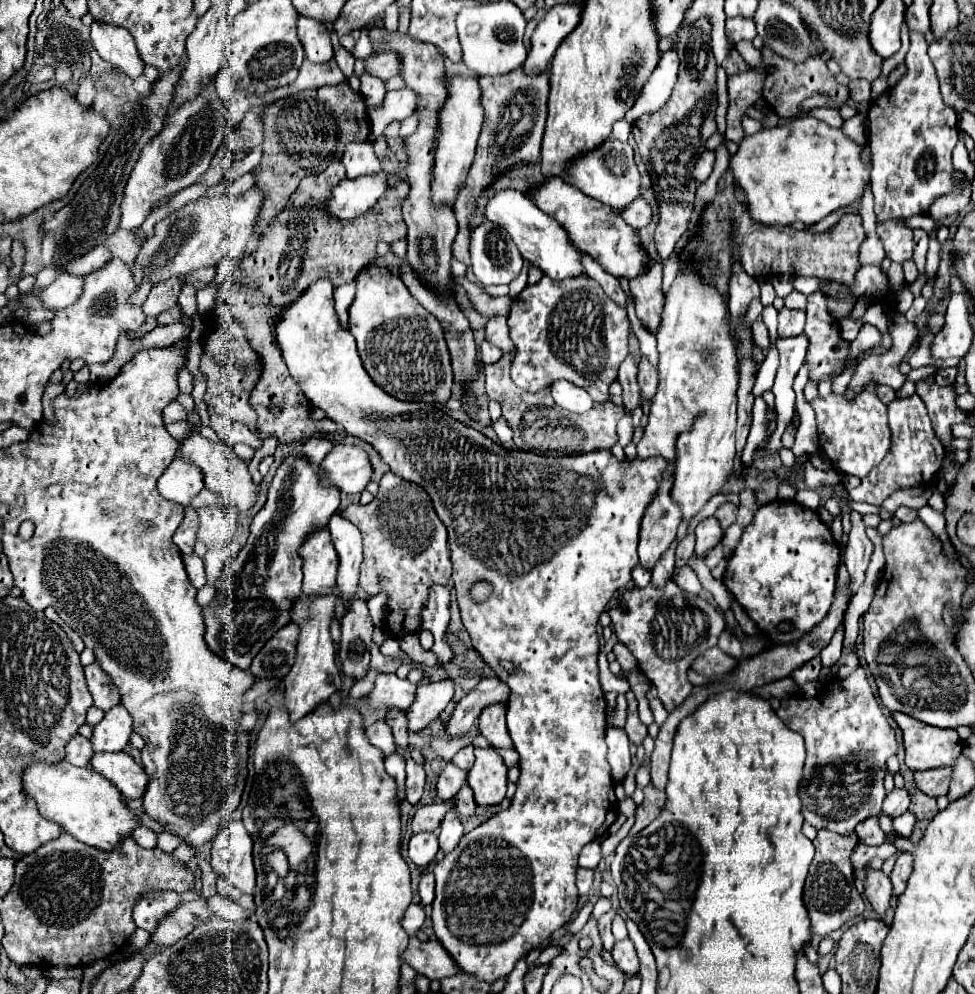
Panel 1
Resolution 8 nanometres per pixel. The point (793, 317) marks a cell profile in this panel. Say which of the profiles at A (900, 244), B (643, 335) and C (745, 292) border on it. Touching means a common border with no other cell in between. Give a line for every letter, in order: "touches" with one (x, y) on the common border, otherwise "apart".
A: apart
B: apart
C: apart

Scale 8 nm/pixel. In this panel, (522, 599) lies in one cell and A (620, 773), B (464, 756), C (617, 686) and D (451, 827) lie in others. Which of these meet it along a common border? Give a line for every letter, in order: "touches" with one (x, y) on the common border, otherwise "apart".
A: touches (606, 756)
B: apart
C: touches (598, 673)
D: touches (457, 844)

